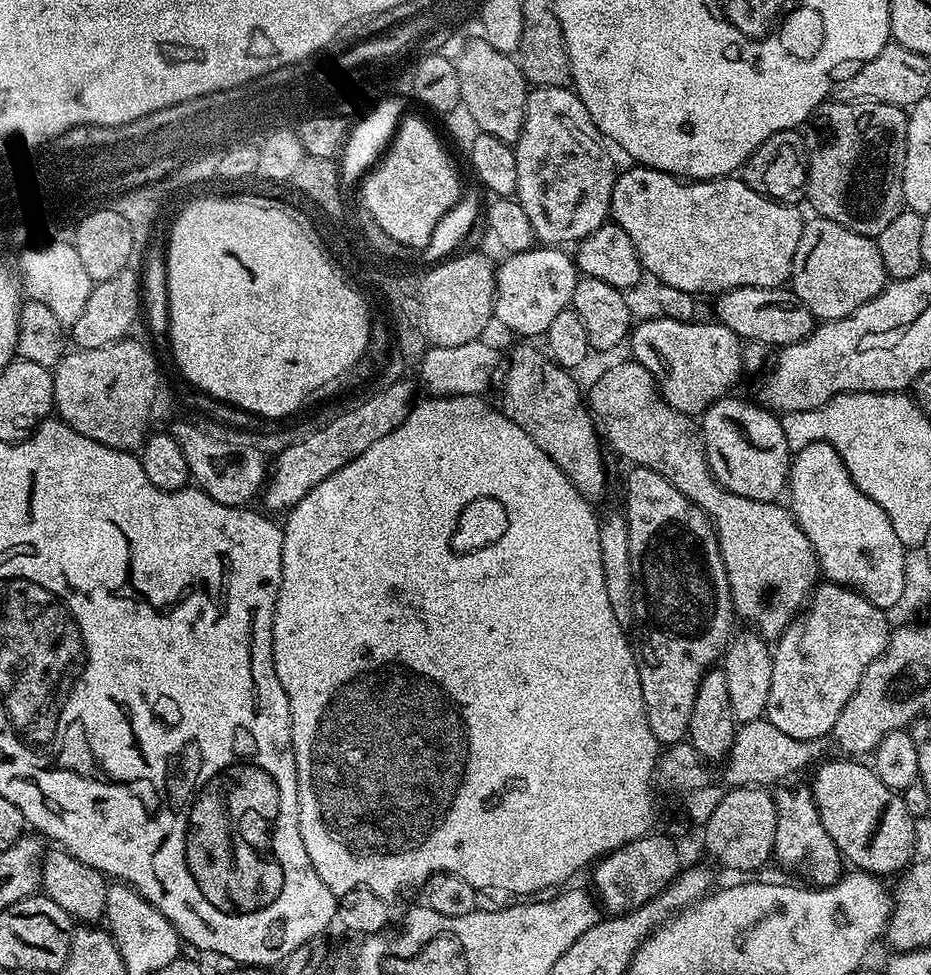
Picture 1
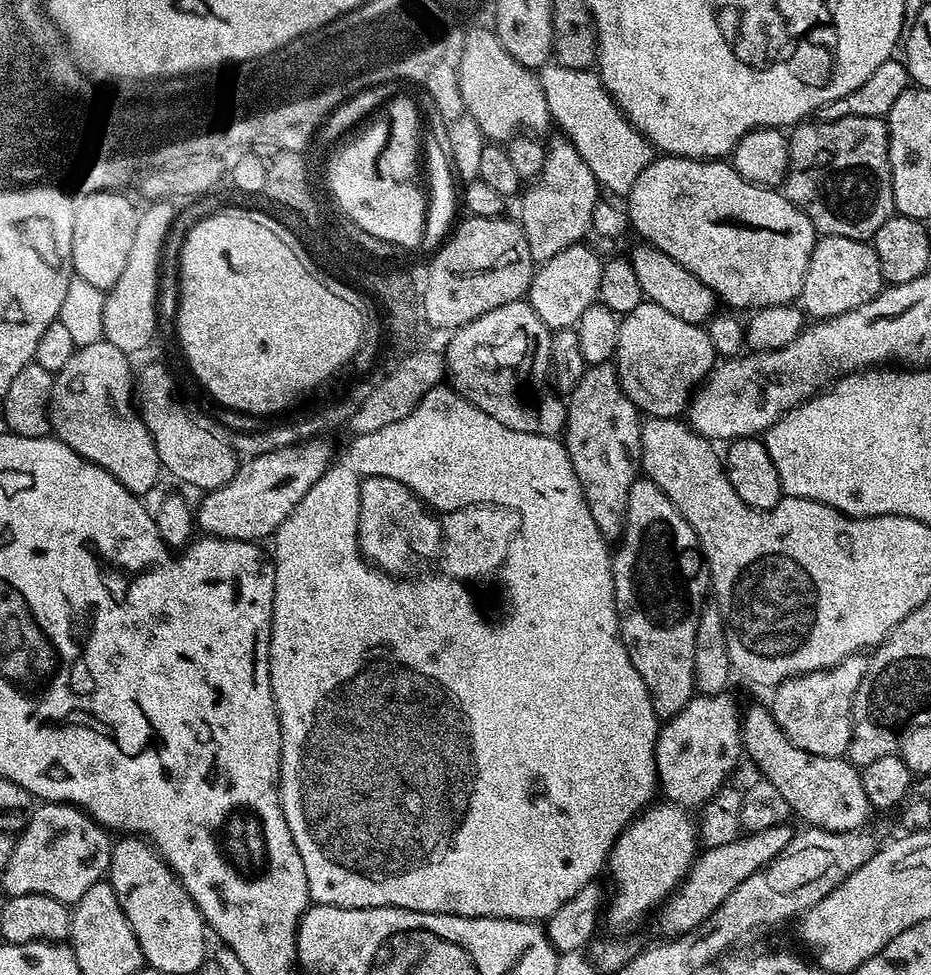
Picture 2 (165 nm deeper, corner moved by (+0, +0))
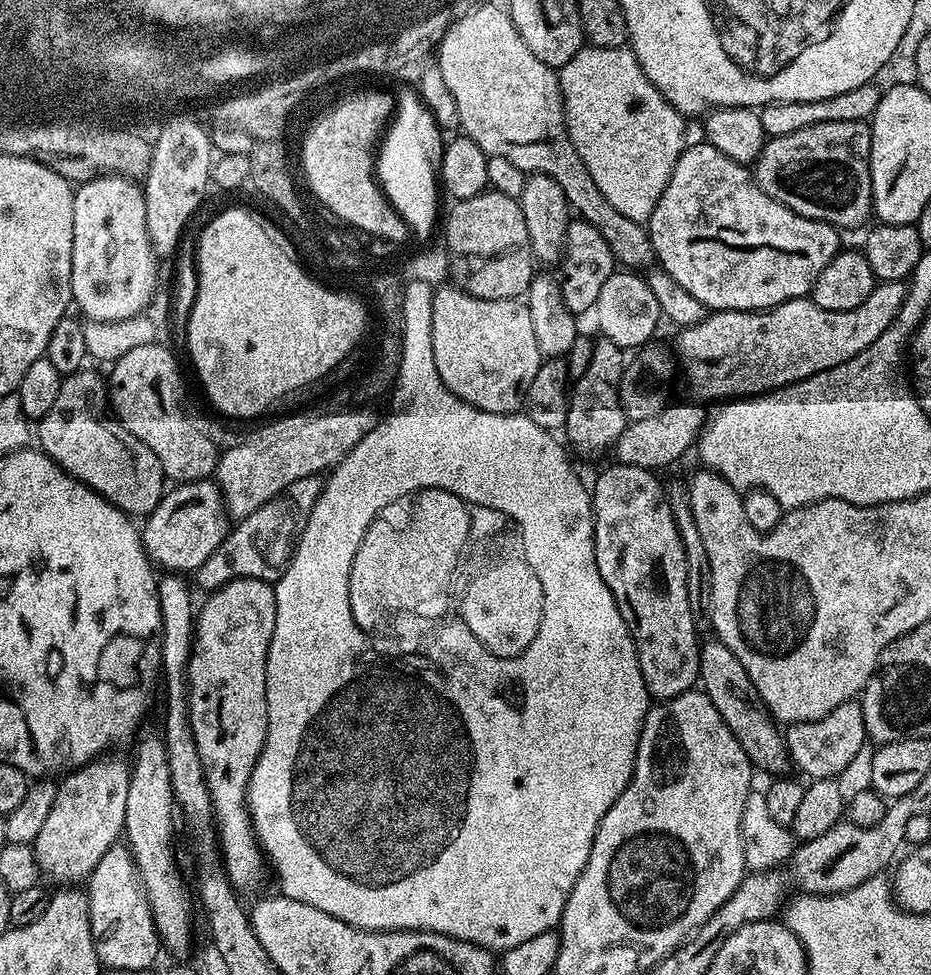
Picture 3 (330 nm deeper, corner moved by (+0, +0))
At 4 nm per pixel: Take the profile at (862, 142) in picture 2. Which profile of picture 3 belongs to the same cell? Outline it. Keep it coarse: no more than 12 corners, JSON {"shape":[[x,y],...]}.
{"shape":[[872,126],[765,139],[756,184],[808,220],[873,215]]}

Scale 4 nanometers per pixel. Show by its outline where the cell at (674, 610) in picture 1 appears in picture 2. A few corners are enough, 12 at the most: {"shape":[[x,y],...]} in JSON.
{"shape":[[647,478],[611,557],[620,637],[666,722],[694,695],[710,592]]}

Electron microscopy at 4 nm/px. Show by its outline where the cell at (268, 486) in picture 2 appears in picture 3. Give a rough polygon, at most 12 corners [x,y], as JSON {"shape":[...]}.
{"shape":[[219,484],[169,487],[142,524],[157,569],[192,574],[228,537]]}

